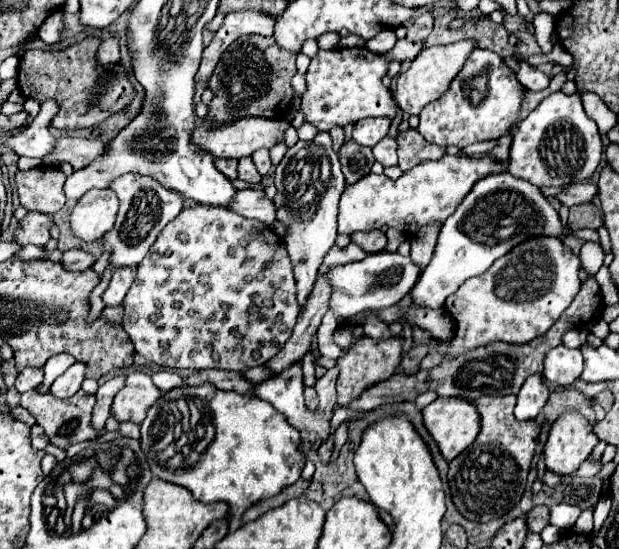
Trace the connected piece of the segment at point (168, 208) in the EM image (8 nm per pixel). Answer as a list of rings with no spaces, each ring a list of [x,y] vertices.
[[[123,174],[113,180],[109,188],[115,190],[121,202],[113,230],[103,236],[105,250],[109,252],[109,264],[113,268],[135,268],[141,264],[167,222],[171,222],[183,210],[183,198],[177,192],[163,188],[157,180],[151,180],[151,176],[141,174]]]

